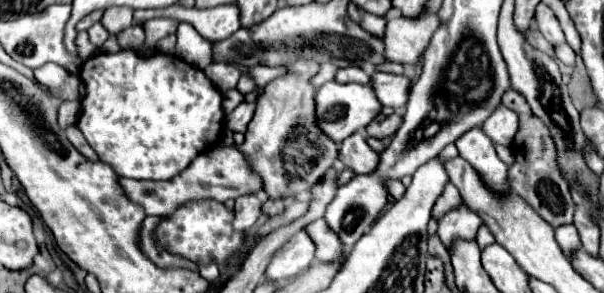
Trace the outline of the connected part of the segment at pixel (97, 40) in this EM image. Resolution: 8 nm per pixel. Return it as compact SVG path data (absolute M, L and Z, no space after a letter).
M101 22L95 23L87 32L91 43L98 49L100 49L103 43L109 38L109 33L103 25L101 25Z

